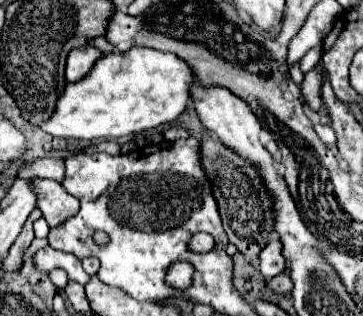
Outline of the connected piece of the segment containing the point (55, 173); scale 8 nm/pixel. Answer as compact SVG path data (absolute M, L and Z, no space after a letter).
M44 157L44 159L36 159L30 167L20 167L18 175L20 177L40 177L40 179L54 179L58 183L62 183L64 179L64 159L56 159L56 157Z

